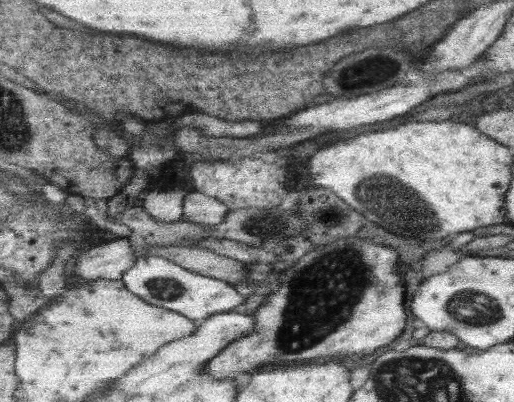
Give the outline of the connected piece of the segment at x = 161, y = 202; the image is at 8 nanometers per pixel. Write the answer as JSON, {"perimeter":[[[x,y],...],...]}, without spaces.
{"perimeter":[[[174,186],[172,188],[152,189],[143,203],[144,209],[162,222],[178,222],[184,219],[184,203],[190,193],[185,188]]]}

